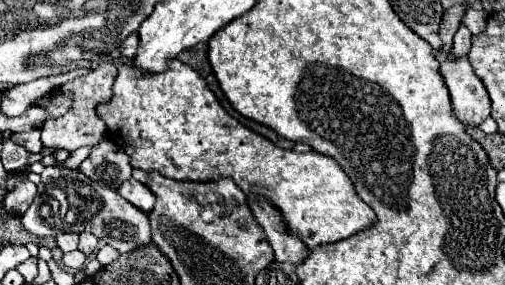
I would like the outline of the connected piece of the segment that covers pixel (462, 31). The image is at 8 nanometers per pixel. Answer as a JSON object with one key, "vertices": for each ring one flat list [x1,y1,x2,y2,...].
{"vertices":[[461,24,459,30,457,30,457,34,455,34,455,38,453,38,451,56,463,56,463,54,467,54,469,48,471,48,471,36,473,34,469,32,469,28,465,24]]}

